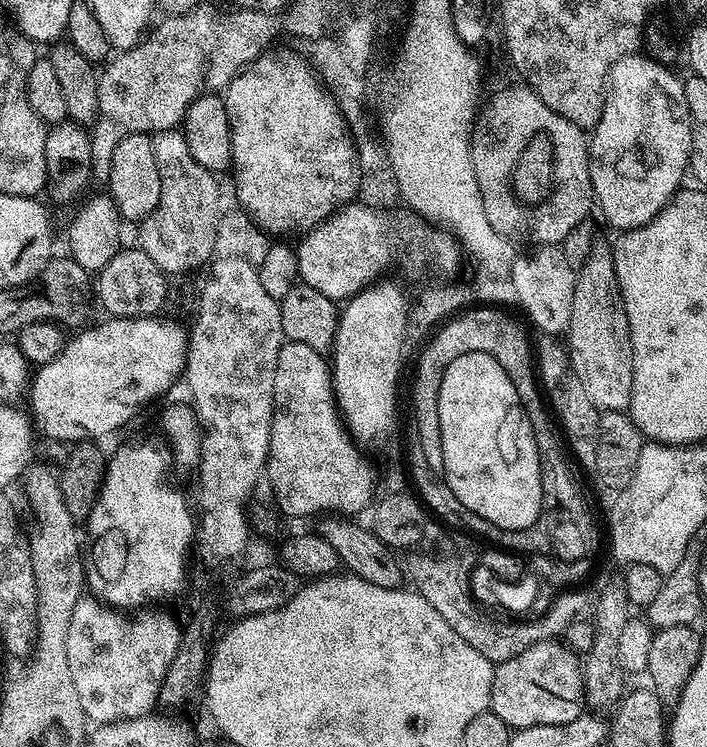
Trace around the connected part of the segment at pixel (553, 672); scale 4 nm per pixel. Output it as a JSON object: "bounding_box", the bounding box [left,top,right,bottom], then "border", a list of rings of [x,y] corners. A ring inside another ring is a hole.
{"bounding_box":[490,639,586,730],"border":[[[559,639],[543,640],[530,646],[530,650],[522,650],[522,654],[495,665],[490,710],[512,730],[574,722],[574,718],[586,712],[581,657]]]}

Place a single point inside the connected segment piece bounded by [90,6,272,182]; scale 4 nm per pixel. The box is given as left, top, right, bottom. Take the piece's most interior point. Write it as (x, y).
(148, 88)

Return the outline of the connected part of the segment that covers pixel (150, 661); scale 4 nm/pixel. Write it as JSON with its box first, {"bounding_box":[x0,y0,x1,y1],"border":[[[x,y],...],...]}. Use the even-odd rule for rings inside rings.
{"bounding_box":[67,598,182,725],"border":[[[82,598],[74,606],[74,614],[68,619],[67,630],[67,659],[70,662],[70,672],[73,674],[74,687],[80,693],[83,699],[84,709],[88,715],[89,721],[93,725],[111,724],[114,720],[129,720],[134,716],[147,716],[153,711],[152,707],[157,707],[162,684],[166,678],[170,666],[180,649],[180,637],[182,635],[181,625],[176,625],[176,620],[168,612],[140,612],[137,616],[127,616],[129,614],[124,610],[117,610],[112,606],[105,606],[99,599],[88,600]]]}

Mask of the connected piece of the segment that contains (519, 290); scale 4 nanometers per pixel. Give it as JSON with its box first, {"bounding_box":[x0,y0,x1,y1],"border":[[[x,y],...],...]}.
{"bounding_box":[514,244,576,335],"border":[[[537,244],[527,249],[528,254],[524,253],[519,257],[518,263],[514,266],[514,301],[519,303],[521,311],[528,314],[535,326],[540,328],[540,332],[547,335],[559,335],[563,333],[569,324],[571,316],[572,300],[576,282],[576,270],[570,266],[563,254],[559,244]]]}

